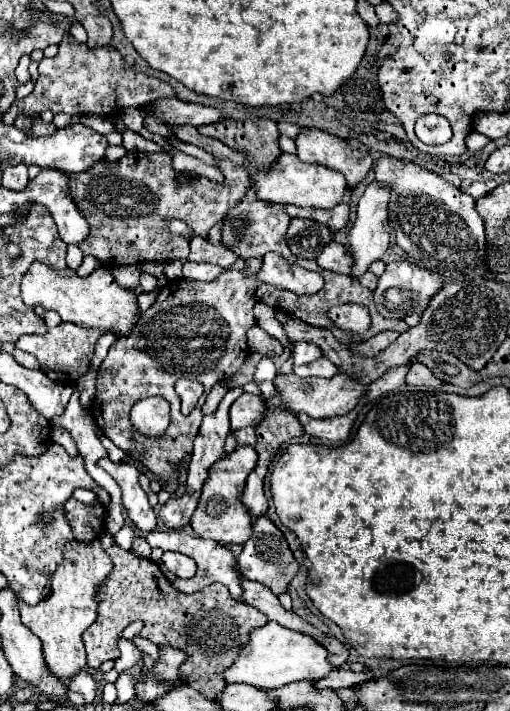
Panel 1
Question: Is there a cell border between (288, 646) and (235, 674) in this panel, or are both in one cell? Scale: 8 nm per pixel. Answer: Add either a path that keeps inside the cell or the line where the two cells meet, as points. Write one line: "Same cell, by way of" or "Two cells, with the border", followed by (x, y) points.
Same cell, by way of (262, 665)

